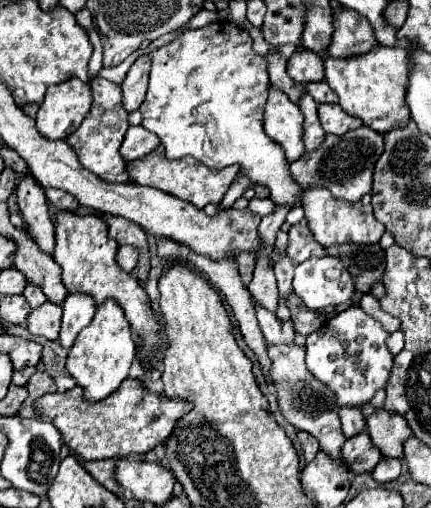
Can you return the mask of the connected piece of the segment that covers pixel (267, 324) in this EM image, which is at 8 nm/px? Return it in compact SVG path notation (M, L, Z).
M252 298L254 302L254 308L256 308L256 318L258 318L258 324L260 324L260 330L266 338L266 342L270 344L280 344L280 342L292 342L294 338L294 330L292 330L292 320L286 320L282 322L274 312L266 310L264 306L256 304L256 300Z

